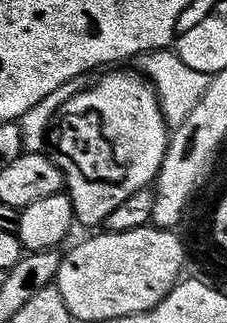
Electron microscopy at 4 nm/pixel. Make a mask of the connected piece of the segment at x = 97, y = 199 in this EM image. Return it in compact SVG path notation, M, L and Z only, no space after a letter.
M125 66L101 75L105 74L90 88L82 87L63 102L47 137L65 176L65 188L78 225L104 225L107 214L123 198L131 198L135 190L150 187L157 179L171 135L148 76L137 70L128 72Z

